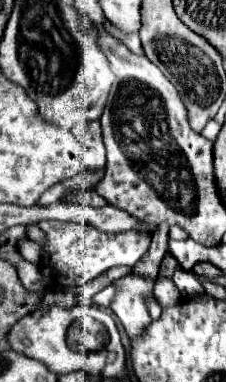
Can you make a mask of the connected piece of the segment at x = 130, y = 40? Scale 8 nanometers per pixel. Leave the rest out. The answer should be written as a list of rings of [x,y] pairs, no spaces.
[[[110,23],[106,25],[106,29],[108,29],[108,33],[112,33],[112,37],[122,39],[130,51],[136,51],[136,55],[144,55],[144,49],[142,49],[142,43],[140,43],[140,37],[138,35],[124,35],[124,33],[116,31]]]

